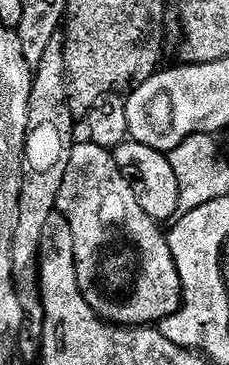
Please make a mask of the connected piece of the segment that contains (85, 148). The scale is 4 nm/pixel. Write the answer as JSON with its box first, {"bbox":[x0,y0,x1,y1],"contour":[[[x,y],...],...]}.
{"bbox":[57,140,183,327],"contour":[[[83,140],[83,143],[72,145],[69,164],[65,172],[65,180],[61,180],[61,192],[57,203],[58,213],[69,220],[69,228],[73,228],[73,252],[75,253],[75,271],[77,272],[77,284],[93,312],[98,314],[104,322],[116,326],[145,326],[150,327],[157,324],[162,318],[172,318],[179,310],[179,305],[183,302],[183,285],[181,276],[177,272],[177,266],[173,256],[169,252],[166,233],[161,229],[160,223],[153,221],[141,208],[141,204],[135,195],[135,188],[132,179],[124,171],[119,169],[115,163],[114,153],[106,146],[98,146],[89,140]]]}

